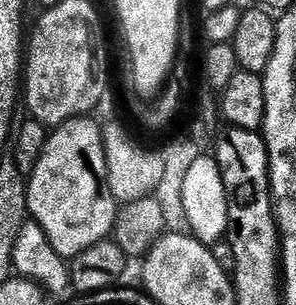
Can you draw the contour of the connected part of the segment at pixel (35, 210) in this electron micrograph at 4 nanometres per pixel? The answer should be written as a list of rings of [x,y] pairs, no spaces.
[[[45,148],[27,180],[27,212],[47,234],[49,245],[62,256],[72,258],[91,250],[96,244],[110,239],[119,219],[119,201],[113,196],[103,168],[98,159],[97,148]]]

